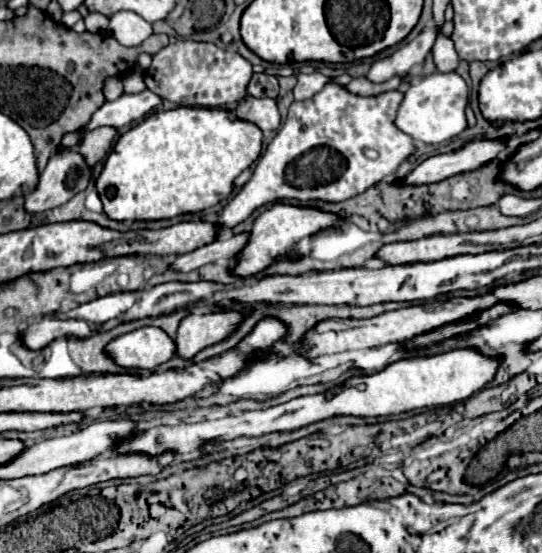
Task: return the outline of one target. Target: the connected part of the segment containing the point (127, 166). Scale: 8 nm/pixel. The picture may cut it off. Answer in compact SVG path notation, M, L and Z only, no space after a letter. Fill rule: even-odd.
M181 106L181 108L175 108L175 110L167 110L167 112L155 112L155 114L147 116L143 122L135 124L131 130L123 132L119 136L117 144L113 146L111 154L107 156L103 172L95 180L99 198L103 200L103 212L111 220L125 222L125 220L163 220L163 218L173 218L173 216L179 216L179 214L191 214L191 212L199 212L199 210L211 208L211 206L219 204L223 198L227 198L231 194L233 180L259 158L259 154L261 154L261 138L263 138L261 130L255 124L251 124L247 120L241 120L233 112L223 110L223 108L185 108L185 106Z

